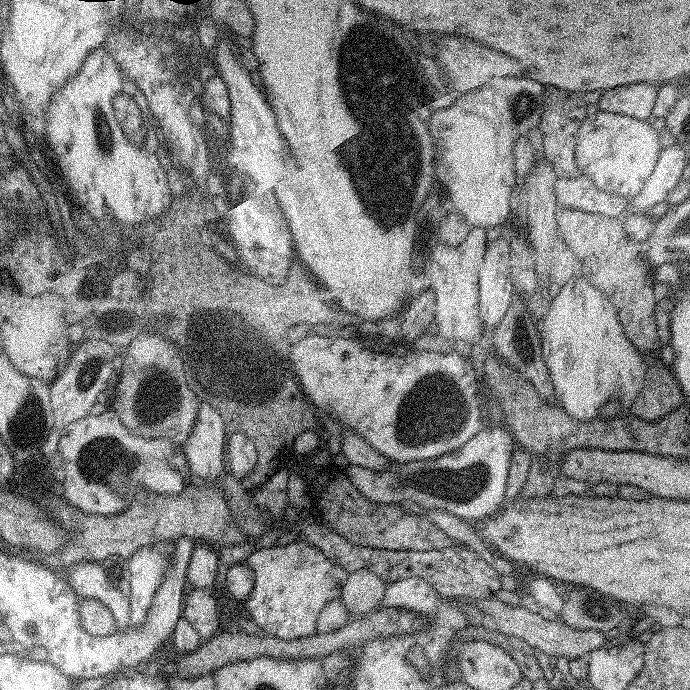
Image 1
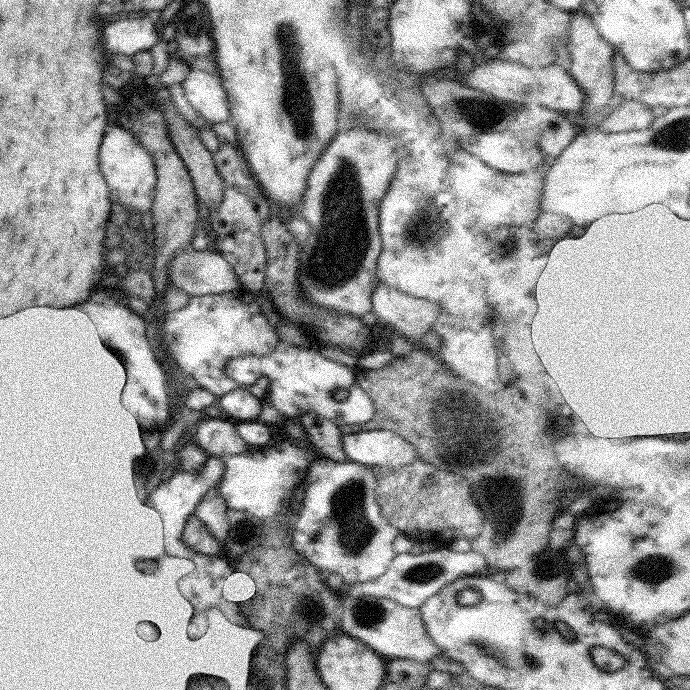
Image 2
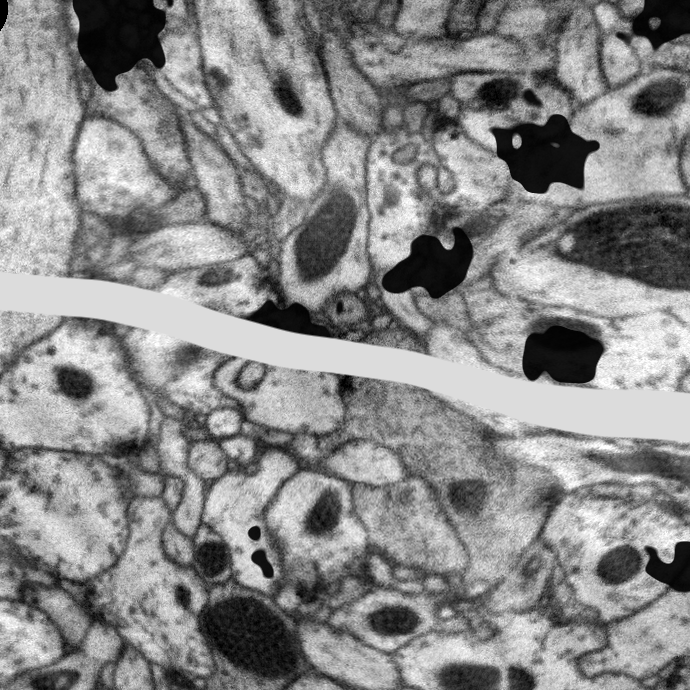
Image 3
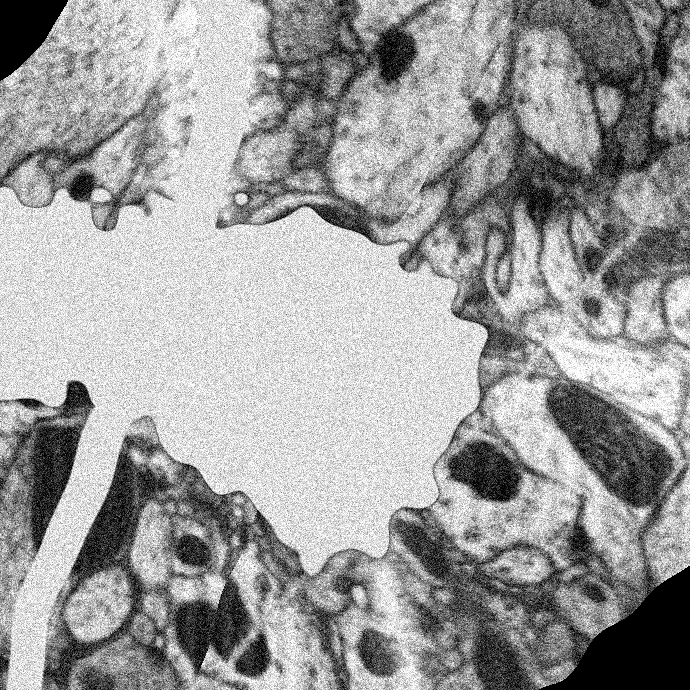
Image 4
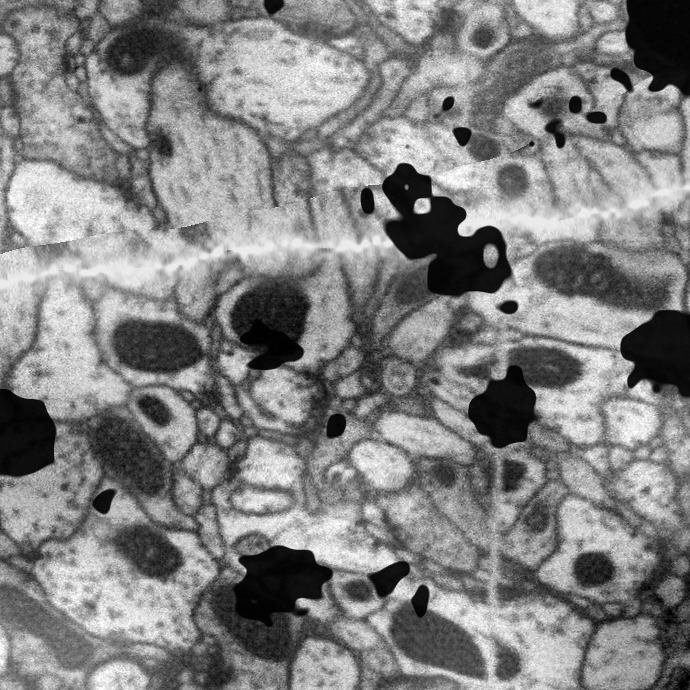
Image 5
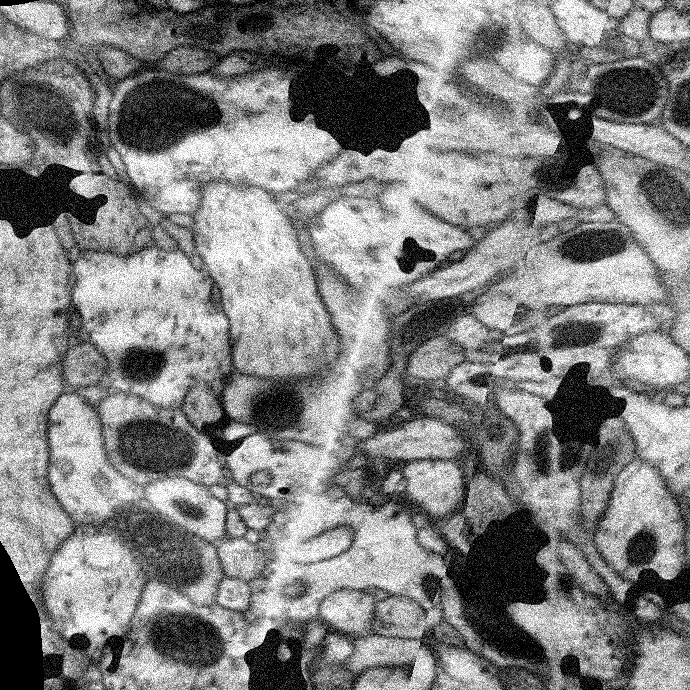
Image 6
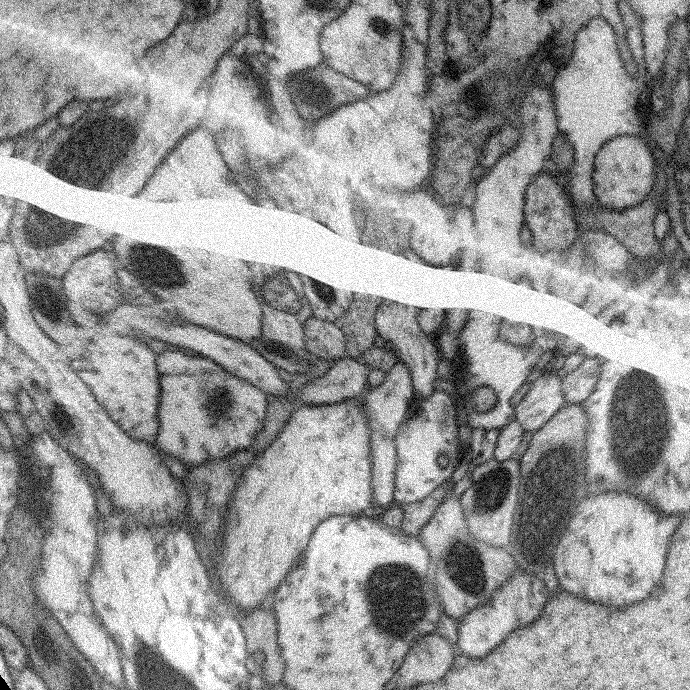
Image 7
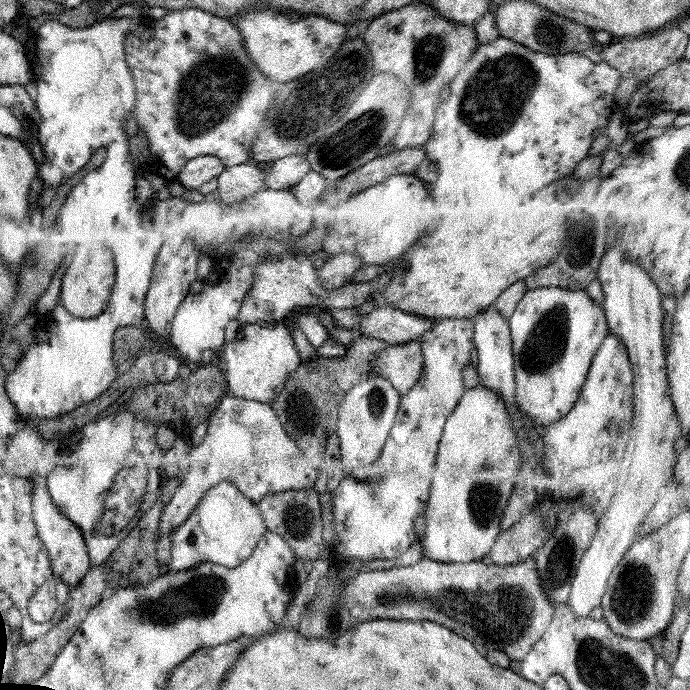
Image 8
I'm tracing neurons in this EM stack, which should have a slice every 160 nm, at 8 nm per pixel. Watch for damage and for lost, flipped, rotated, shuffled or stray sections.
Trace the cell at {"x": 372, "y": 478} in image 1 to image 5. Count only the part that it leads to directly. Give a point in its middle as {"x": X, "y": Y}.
{"x": 303, "y": 324}

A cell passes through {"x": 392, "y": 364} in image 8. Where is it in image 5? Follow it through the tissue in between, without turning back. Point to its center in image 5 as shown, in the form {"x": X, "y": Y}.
{"x": 413, "y": 339}

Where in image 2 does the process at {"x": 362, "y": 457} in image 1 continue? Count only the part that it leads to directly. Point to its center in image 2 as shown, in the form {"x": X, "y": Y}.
{"x": 412, "y": 317}

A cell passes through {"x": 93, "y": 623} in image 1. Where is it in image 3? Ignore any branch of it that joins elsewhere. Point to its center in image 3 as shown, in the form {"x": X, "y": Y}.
{"x": 180, "y": 550}

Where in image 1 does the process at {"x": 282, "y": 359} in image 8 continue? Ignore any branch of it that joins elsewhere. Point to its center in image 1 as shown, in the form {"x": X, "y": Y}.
{"x": 203, "y": 449}

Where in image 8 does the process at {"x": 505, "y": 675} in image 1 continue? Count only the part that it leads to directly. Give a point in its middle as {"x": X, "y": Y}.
{"x": 523, "y": 119}

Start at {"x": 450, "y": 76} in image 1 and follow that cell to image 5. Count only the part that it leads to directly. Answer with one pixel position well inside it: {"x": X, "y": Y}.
{"x": 633, "y": 184}

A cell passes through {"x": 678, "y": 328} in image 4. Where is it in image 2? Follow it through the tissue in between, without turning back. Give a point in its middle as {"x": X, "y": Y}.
{"x": 633, "y": 115}

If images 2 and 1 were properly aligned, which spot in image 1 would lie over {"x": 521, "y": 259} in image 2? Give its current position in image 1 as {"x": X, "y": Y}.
{"x": 406, "y": 286}

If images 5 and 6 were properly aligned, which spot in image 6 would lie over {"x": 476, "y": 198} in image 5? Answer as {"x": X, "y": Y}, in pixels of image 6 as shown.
{"x": 503, "y": 224}

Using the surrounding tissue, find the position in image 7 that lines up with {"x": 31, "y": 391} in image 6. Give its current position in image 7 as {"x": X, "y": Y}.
{"x": 468, "y": 676}

